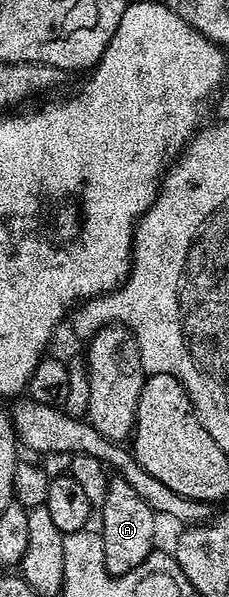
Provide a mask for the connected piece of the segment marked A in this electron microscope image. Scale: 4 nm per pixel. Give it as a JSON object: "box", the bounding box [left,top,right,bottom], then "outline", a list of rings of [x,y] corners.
{"box":[100,477,156,575],"outline":[[[114,477],[110,479],[108,489],[104,493],[104,505],[100,509],[102,527],[100,534],[104,545],[104,565],[110,575],[123,575],[136,565],[140,565],[155,550],[154,522],[156,516],[152,509],[128,485],[128,481]]]}

